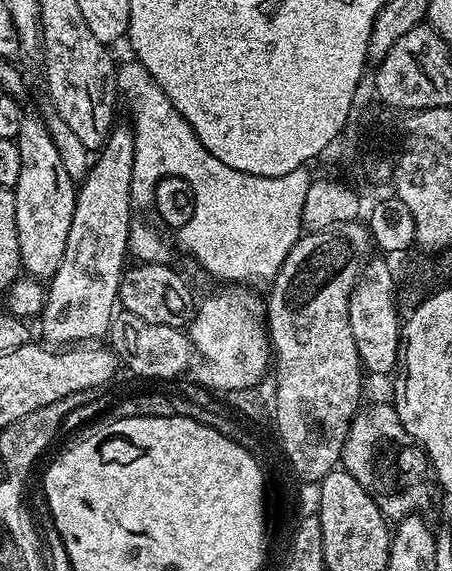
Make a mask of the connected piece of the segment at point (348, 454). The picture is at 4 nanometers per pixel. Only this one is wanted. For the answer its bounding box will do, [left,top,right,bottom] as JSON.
[341,403,431,522]

